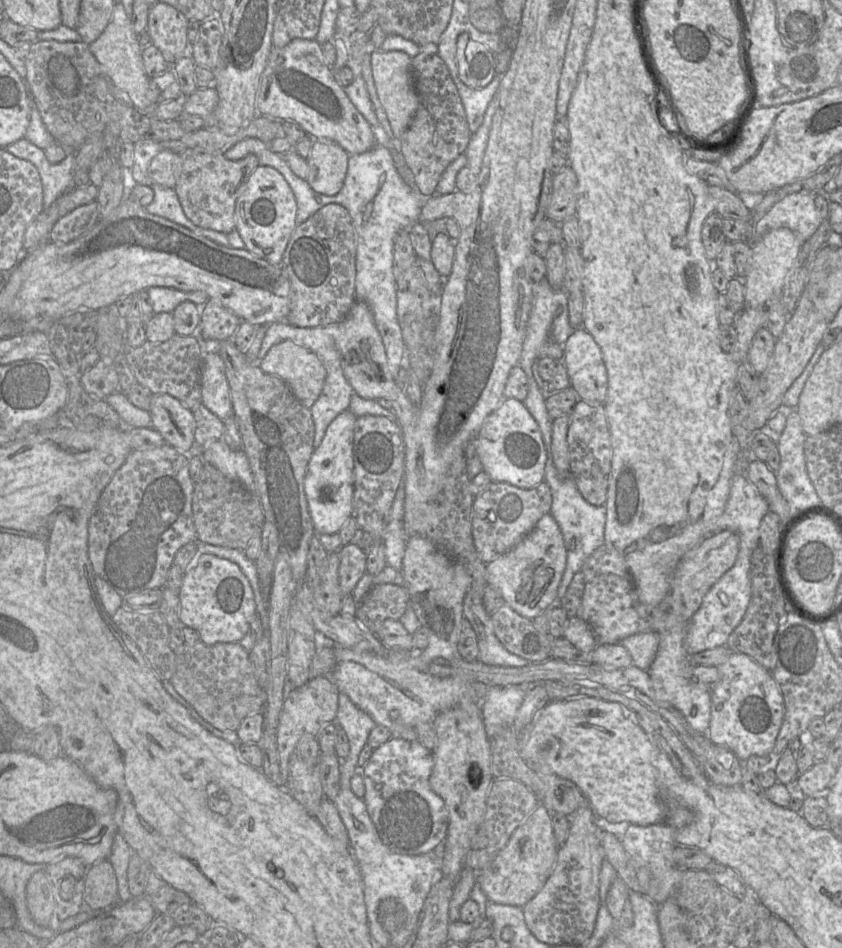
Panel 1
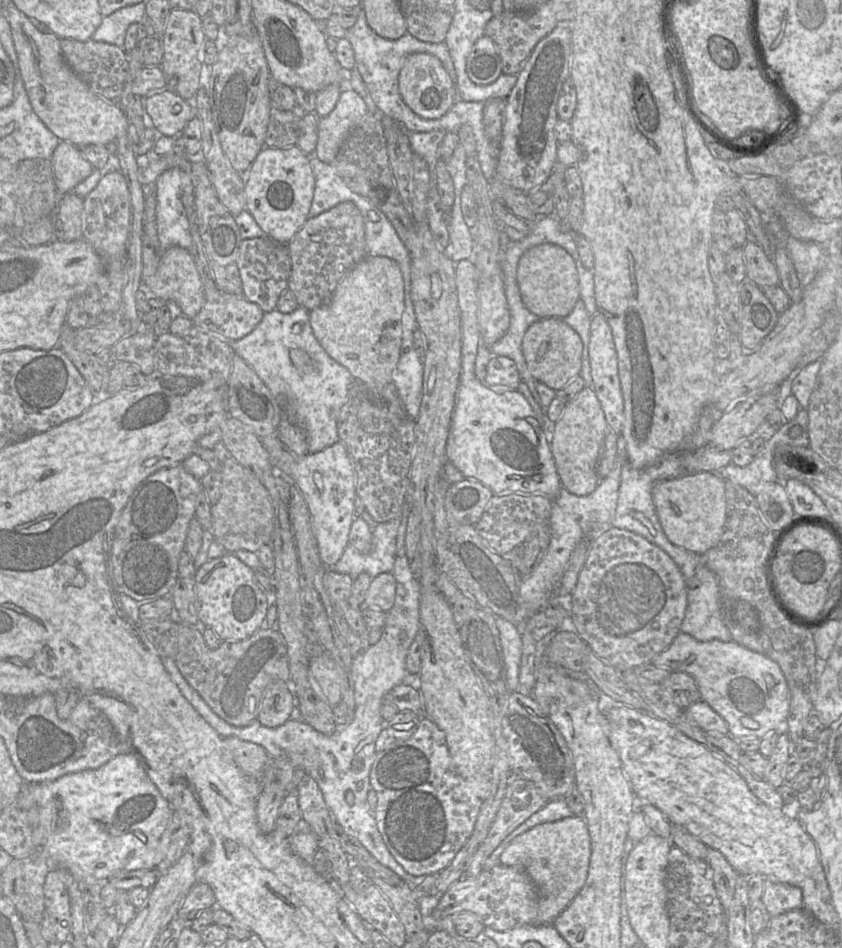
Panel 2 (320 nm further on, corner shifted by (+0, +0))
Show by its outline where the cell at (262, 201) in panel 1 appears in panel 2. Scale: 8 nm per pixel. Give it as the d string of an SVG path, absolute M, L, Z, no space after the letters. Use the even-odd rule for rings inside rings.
M297 145L290 148L263 147L256 157L245 187L246 210L274 240L289 244L308 220L315 191L310 157Z

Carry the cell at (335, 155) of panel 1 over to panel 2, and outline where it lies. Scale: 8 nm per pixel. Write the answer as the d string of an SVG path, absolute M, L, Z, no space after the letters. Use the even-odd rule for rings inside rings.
M344 87L333 111L319 118L316 156L332 164L349 133L368 115L365 100L353 89Z

